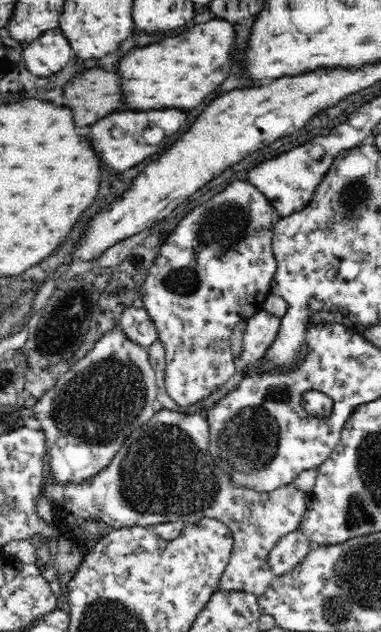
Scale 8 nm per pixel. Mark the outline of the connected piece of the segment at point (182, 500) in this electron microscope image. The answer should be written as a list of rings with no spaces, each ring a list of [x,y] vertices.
[[[162,408],[144,425],[134,429],[108,467],[98,472],[92,480],[65,487],[44,480],[42,494],[53,505],[55,527],[66,527],[75,518],[100,518],[110,529],[128,527],[154,527],[160,523],[182,521],[185,524],[203,517],[217,519],[228,526],[233,535],[231,557],[218,582],[219,590],[242,591],[258,597],[265,594],[275,578],[268,564],[270,549],[288,533],[299,530],[306,511],[306,492],[293,483],[271,492],[235,487],[227,474],[220,469],[209,454],[207,419],[200,415],[182,415],[181,412]]]

